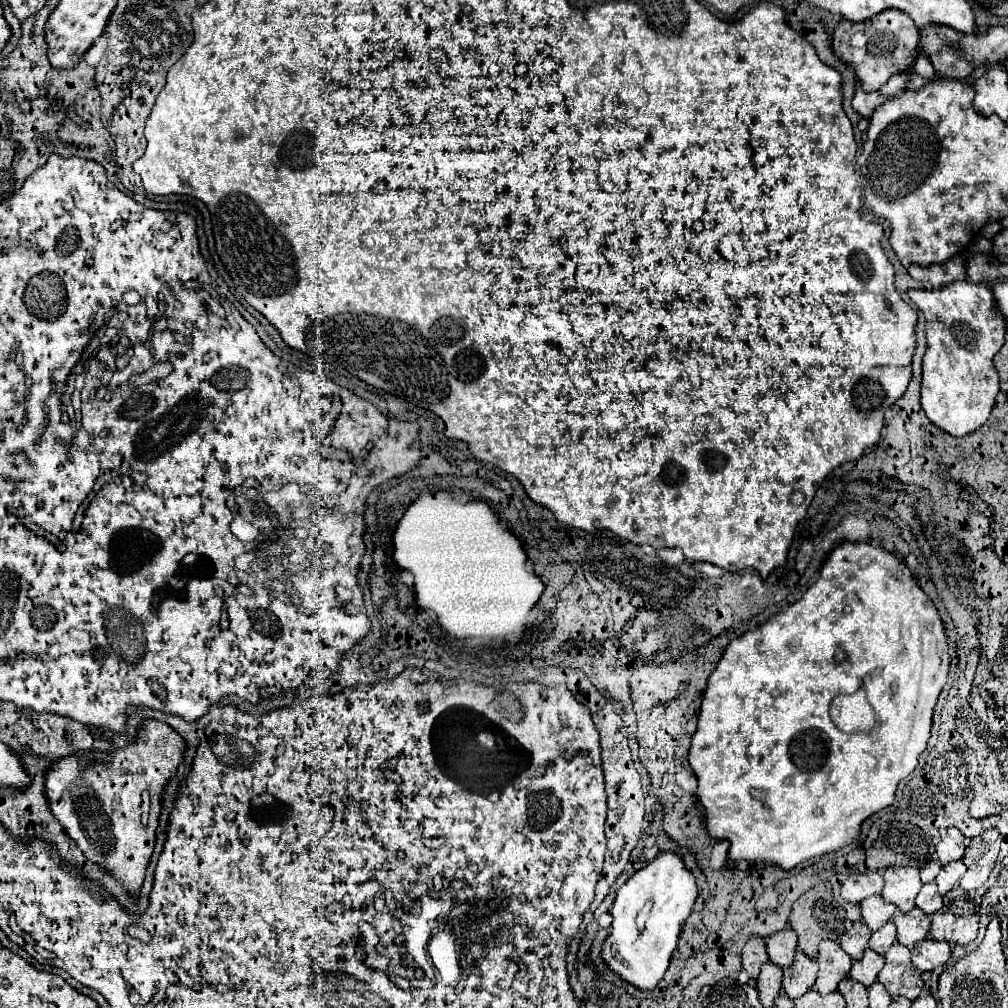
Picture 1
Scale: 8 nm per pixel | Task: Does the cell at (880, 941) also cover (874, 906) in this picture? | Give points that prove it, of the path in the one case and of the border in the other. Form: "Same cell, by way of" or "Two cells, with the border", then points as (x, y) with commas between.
Two cells, with the border (871, 932), (878, 931), (880, 927), (883, 927), (886, 923), (888, 923), (888, 921), (891, 920)

